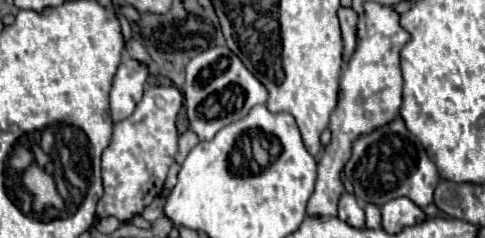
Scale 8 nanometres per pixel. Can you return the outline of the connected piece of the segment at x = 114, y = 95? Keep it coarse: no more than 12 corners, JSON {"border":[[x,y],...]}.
{"border":[[127,59],[117,67],[109,97],[113,121],[133,113],[149,69]]}

